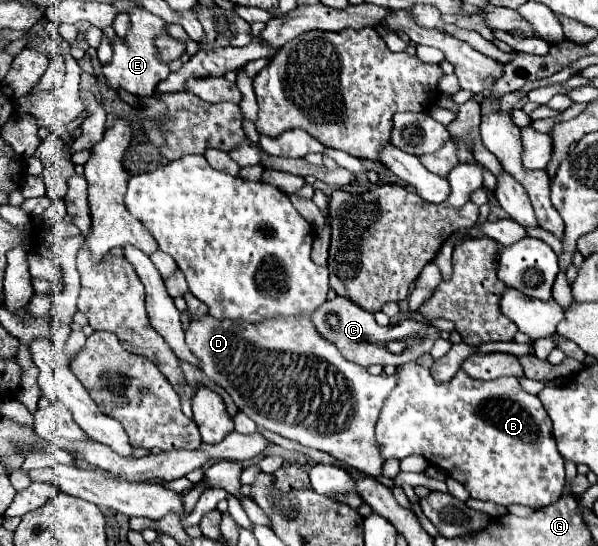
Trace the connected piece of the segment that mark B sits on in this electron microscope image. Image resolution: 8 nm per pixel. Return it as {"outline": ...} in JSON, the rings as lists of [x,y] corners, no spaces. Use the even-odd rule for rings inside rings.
{"outline":[[[407,362],[397,368],[397,386],[381,410],[375,438],[383,460],[423,456],[429,464],[443,468],[453,480],[461,482],[471,498],[477,500],[489,500],[501,506],[523,504],[537,510],[557,502],[565,488],[565,462],[555,448],[549,414],[539,398],[525,392],[513,376],[473,380],[459,370],[449,384],[435,384],[427,368]]]}

